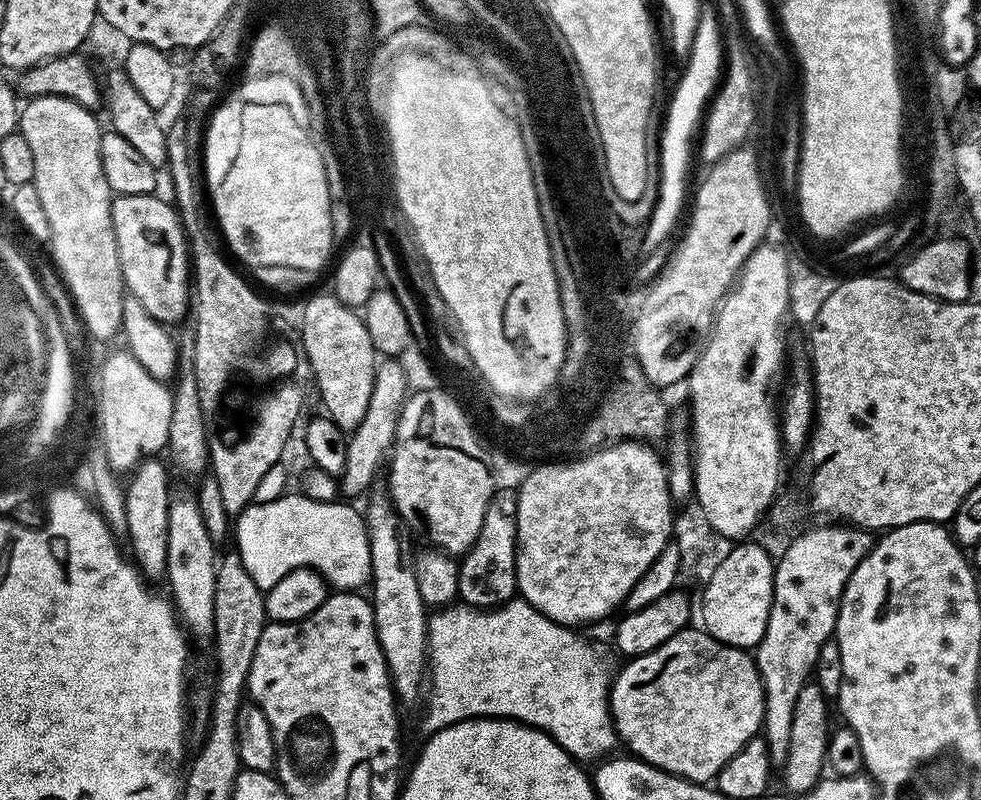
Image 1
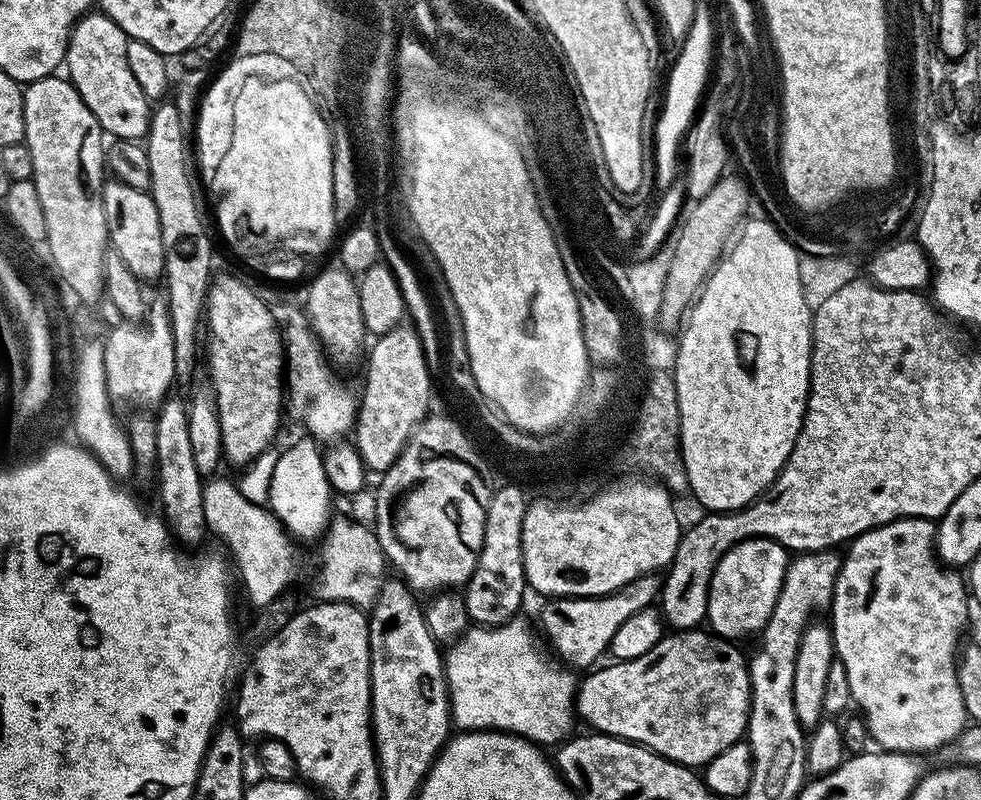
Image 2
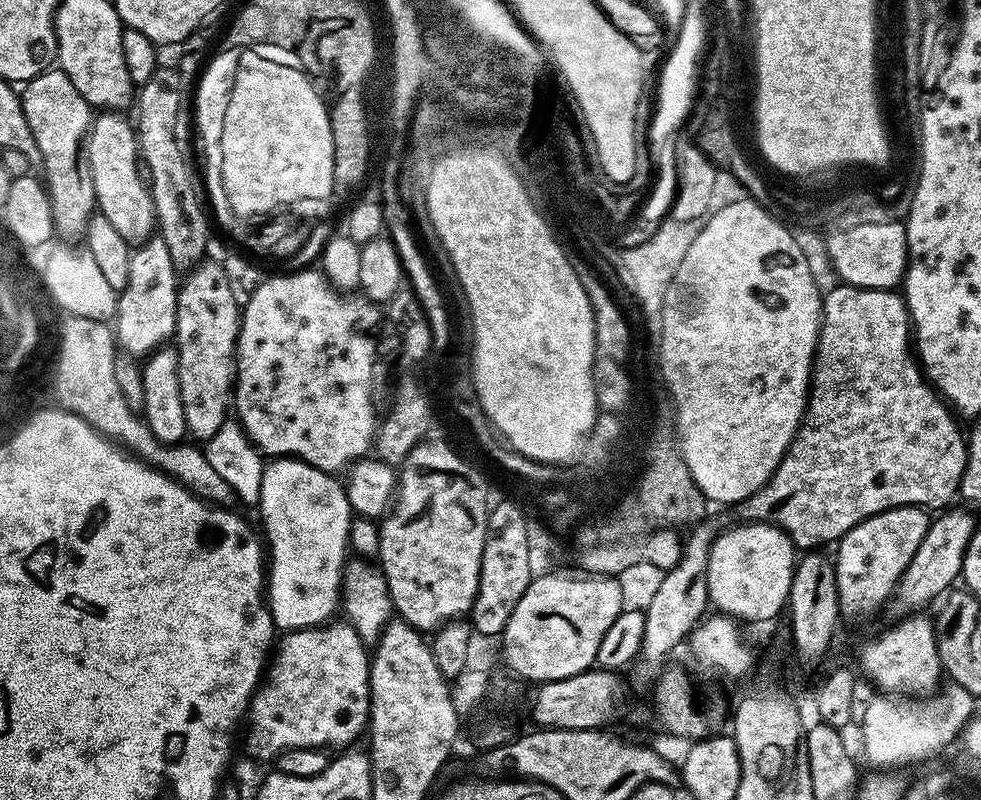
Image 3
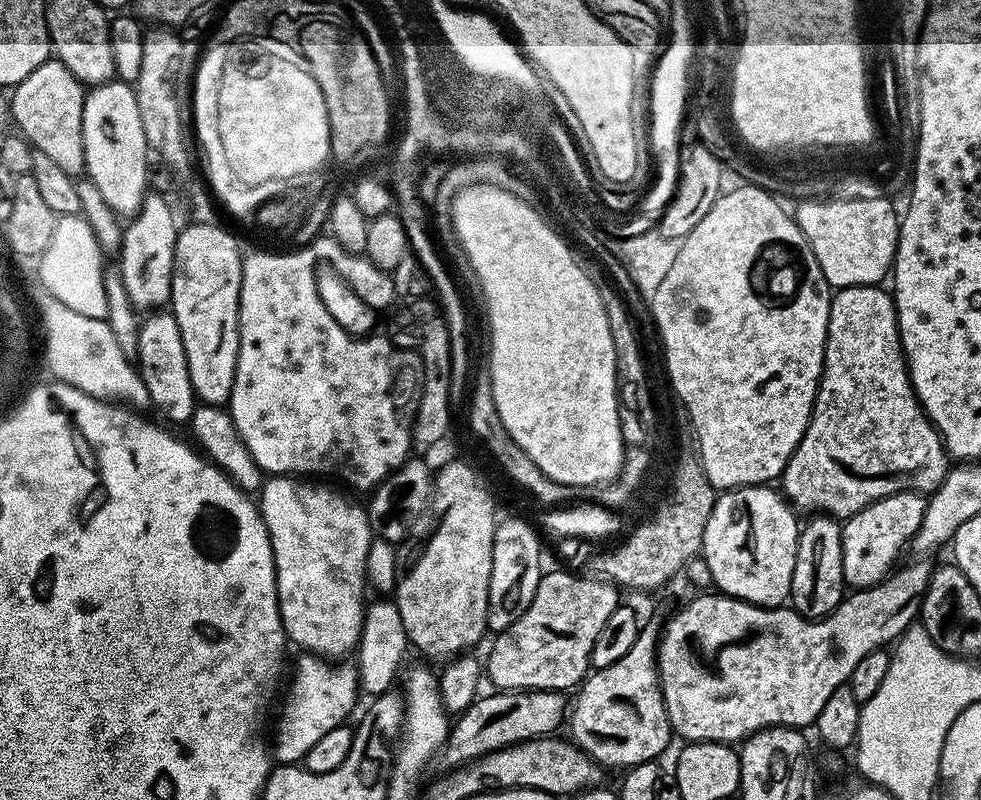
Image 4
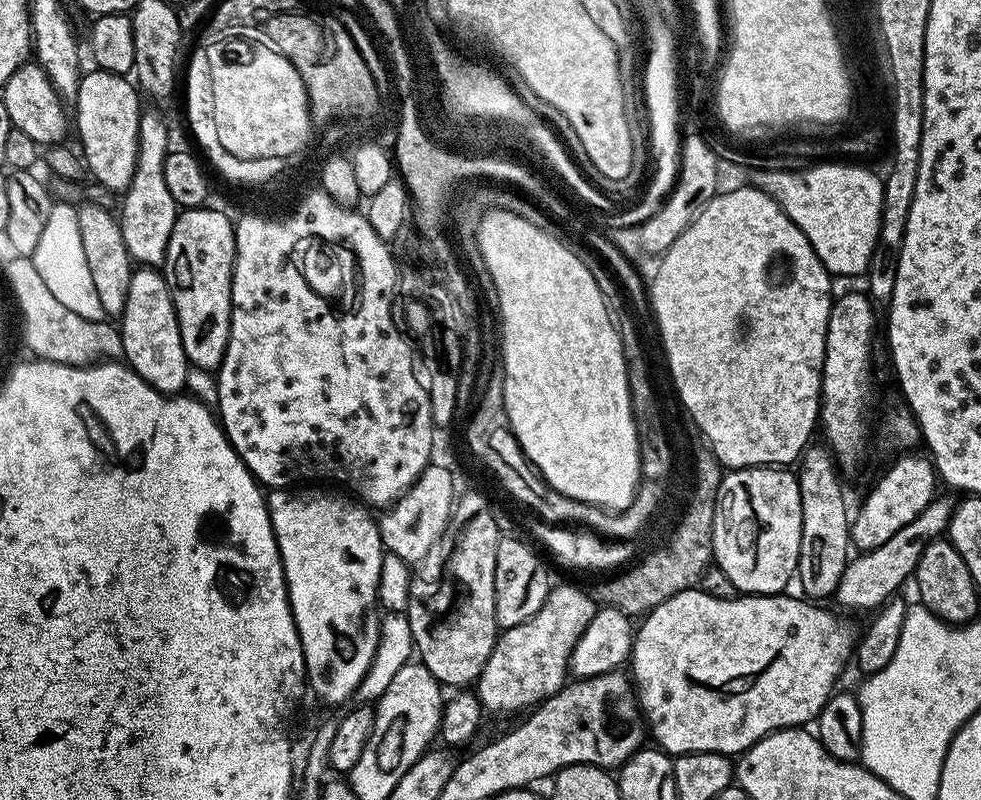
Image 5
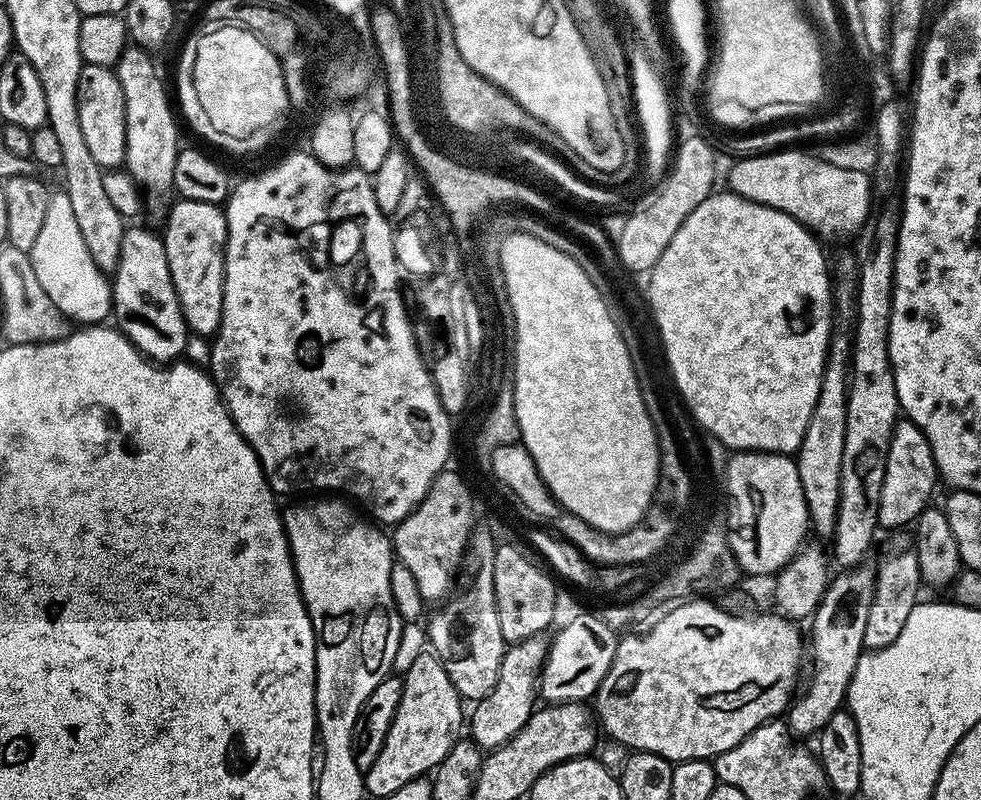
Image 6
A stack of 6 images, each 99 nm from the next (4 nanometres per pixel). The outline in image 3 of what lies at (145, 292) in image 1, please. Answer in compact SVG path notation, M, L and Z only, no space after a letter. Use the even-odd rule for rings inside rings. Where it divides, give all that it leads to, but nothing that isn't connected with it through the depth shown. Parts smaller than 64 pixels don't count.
M101 111L93 119L86 147L94 178L98 212L118 230L129 246L139 246L153 235L156 228L156 211L152 205L149 185L138 163L136 130L129 117L128 120L126 117L128 116L119 111Z

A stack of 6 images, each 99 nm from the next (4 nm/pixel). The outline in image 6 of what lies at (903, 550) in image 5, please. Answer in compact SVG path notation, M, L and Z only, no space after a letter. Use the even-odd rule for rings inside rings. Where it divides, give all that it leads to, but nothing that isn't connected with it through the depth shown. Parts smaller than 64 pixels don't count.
M865 562L839 574L841 576L833 575L829 579L828 589L810 617L812 640L810 636L806 656L809 661L812 659L812 669L809 672L807 669L806 679L789 703L786 713L788 730L796 738L815 737L822 730L822 726L830 722L830 714L845 707L848 687L854 678L858 658L866 651L863 638L871 599L874 598L876 569L871 563Z

